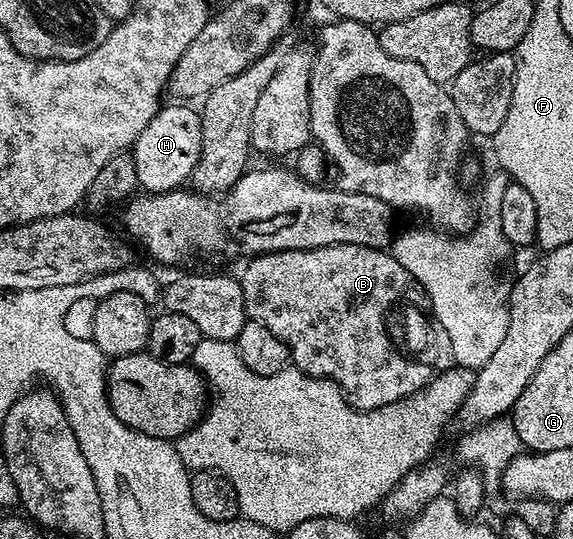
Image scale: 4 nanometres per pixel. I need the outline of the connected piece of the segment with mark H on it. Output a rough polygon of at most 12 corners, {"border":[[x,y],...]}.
{"border":[[169,102],[130,149],[145,193],[189,183],[200,113]]}

